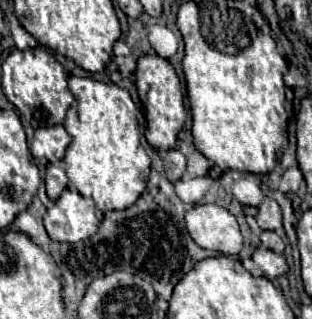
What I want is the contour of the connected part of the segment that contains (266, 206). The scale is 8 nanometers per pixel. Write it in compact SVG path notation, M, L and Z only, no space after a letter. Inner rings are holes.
M264 199L258 207L258 215L256 221L260 225L260 229L270 229L270 231L282 231L282 213L280 207L274 199Z

